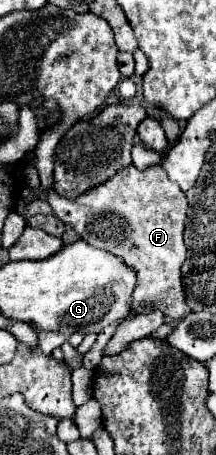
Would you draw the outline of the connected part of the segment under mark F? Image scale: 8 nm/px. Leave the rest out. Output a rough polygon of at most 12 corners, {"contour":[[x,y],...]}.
{"contour":[[161,167],[119,169],[61,221],[137,271],[131,315],[185,305],[187,199]]}

